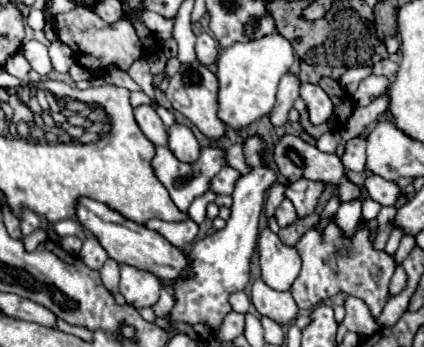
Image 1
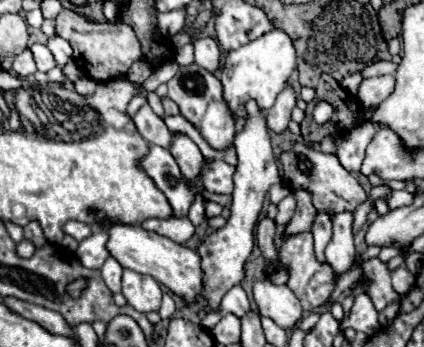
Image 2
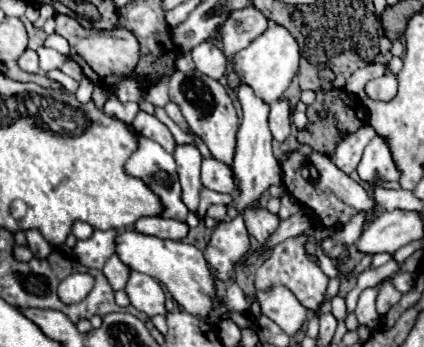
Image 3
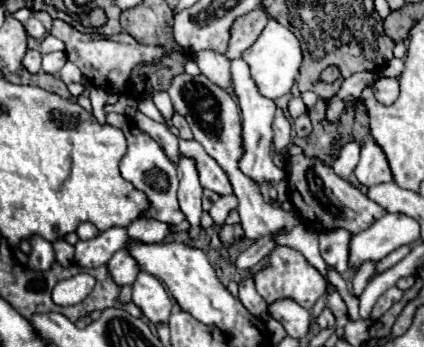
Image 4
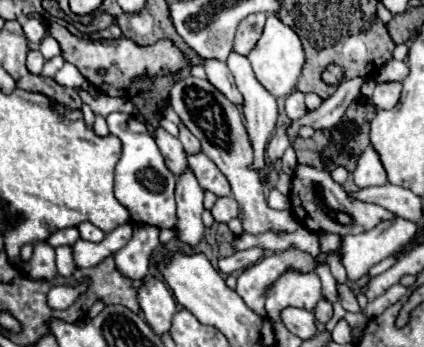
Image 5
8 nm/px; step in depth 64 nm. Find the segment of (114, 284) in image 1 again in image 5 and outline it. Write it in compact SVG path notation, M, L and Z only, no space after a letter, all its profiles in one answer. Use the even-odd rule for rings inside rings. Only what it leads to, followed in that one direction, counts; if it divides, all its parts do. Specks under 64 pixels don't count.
M136 224L132 240L114 254L116 270L130 278L142 280L146 276L146 258L160 248L160 228L148 224Z

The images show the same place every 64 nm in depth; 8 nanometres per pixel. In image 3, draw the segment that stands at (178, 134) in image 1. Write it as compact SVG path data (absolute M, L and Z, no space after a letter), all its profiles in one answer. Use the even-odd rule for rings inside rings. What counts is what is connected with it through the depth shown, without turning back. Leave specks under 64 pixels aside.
M178 144L174 150L174 160L178 164L178 176L182 184L182 200L190 210L198 208L198 194L202 188L200 182L200 162L202 156L192 144Z

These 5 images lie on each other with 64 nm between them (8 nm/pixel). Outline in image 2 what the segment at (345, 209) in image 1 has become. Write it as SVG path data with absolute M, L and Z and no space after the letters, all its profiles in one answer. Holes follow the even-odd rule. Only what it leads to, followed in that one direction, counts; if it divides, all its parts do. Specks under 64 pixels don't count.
M338 212L334 216L334 236L330 244L326 246L326 260L332 264L336 276L340 276L344 270L352 264L354 250L354 212Z

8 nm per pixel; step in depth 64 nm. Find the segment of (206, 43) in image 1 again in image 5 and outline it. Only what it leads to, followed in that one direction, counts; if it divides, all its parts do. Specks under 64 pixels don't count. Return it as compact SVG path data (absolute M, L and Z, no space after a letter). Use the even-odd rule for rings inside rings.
M204 60L204 70L208 76L208 82L212 86L216 86L230 102L234 104L242 104L242 94L238 92L236 84L234 84L234 76L230 74L226 62L222 60Z

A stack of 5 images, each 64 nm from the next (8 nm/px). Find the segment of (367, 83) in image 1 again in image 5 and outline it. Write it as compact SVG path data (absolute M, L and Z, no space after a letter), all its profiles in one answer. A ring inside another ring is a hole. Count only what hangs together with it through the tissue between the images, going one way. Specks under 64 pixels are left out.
M400 82L376 84L372 102L374 102L378 108L392 108L392 106L398 102L398 98L400 98L400 90L402 90L402 84L400 84Z

